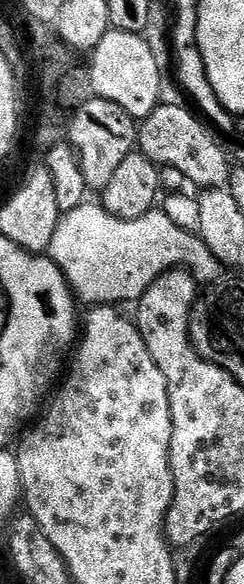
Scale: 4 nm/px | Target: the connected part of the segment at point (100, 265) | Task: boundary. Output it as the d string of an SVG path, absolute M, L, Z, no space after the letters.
M92 200L69 214L61 214L46 254L64 273L75 301L85 302L88 308L135 303L167 270L189 270L200 284L215 283L222 272L222 265L203 240L195 233L175 227L163 209L153 208L146 216L122 220L103 205L95 206Z

